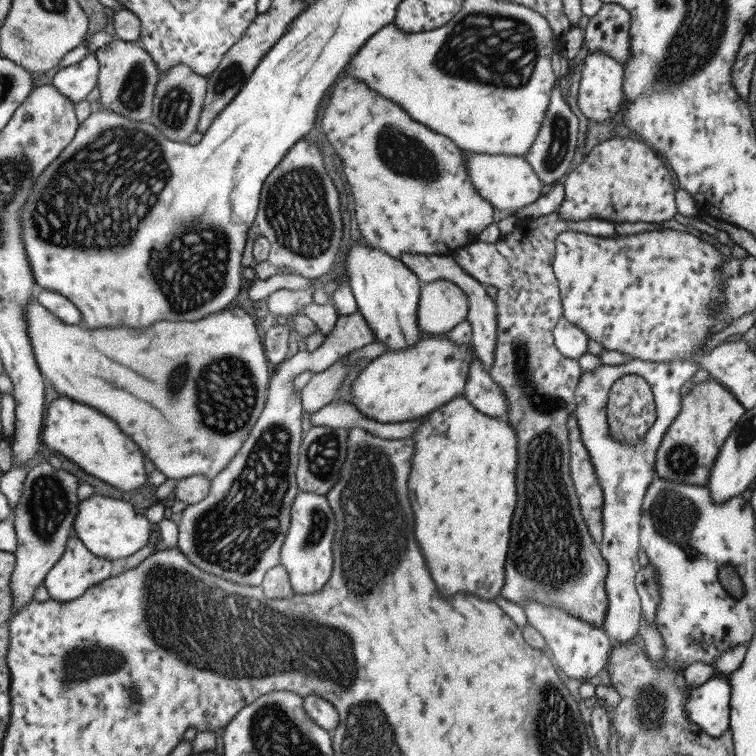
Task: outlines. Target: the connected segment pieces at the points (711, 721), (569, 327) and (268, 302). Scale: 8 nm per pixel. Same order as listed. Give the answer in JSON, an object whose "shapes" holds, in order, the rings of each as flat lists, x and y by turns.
{"shapes":[[[715,674,697,687,689,687,684,710,707,736,717,738,728,730,730,690,727,674]],[[563,316,553,328,553,345,564,357,575,359,587,353,588,336,575,325,567,322]],[[312,285,301,290,279,288,266,296,264,301,266,310,273,320,276,316,288,316,291,312,297,312,303,306,311,304,313,291]]]}

